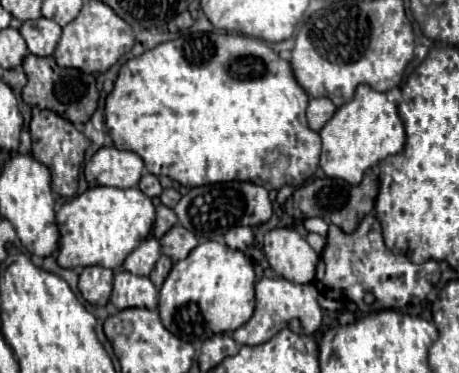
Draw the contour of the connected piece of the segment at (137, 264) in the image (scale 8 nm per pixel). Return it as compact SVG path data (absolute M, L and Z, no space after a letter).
M154 237L144 239L124 261L122 269L134 275L148 275L154 269L154 263L160 257L160 243Z

